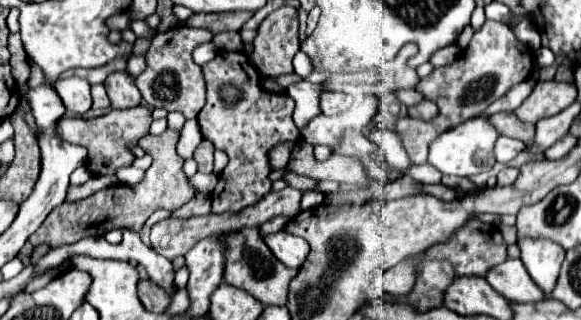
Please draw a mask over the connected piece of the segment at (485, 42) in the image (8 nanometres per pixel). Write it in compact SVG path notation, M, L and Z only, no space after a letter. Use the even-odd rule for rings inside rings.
M487 20L485 26L473 34L473 40L461 54L459 62L453 62L453 66L443 66L433 70L429 76L421 78L419 84L415 86L415 90L421 92L425 98L435 100L439 114L427 122L423 120L413 122L413 118L397 120L395 124L397 136L401 138L409 160L413 164L425 164L429 154L429 144L439 134L483 114L485 108L493 104L497 98L505 96L509 88L527 80L531 70L533 70L533 56L529 54L529 48L517 42L513 30L507 24Z

